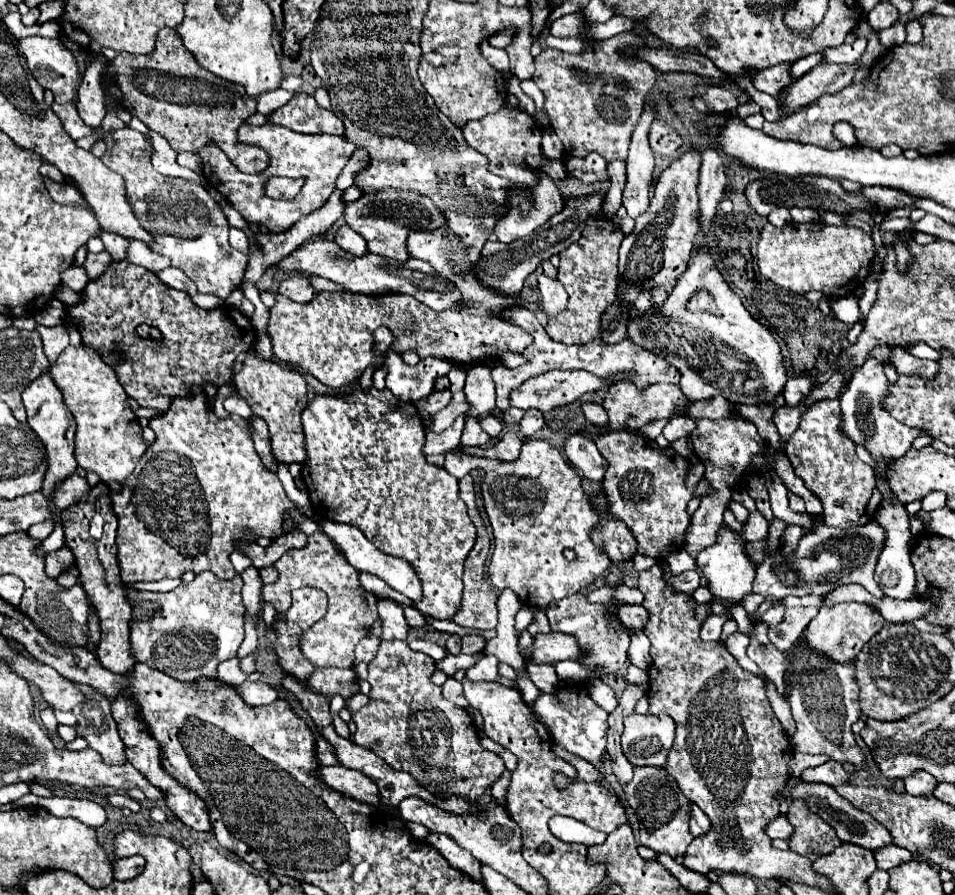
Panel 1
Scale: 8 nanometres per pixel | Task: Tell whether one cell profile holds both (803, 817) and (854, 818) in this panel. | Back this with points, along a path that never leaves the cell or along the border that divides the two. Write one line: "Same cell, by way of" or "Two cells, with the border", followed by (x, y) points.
Two cells, with the border (792, 800), (805, 799), (808, 802), (808, 807), (836, 830), (836, 835), (842, 843)

